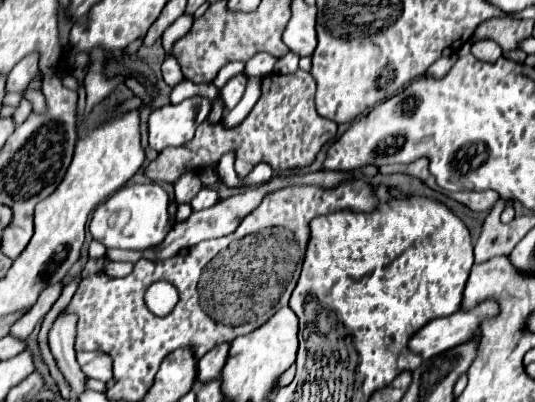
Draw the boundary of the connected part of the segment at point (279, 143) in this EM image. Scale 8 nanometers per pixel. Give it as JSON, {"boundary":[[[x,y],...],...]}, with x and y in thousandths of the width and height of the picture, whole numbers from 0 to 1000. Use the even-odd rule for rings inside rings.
{"boundary":[[[557,174],[550,184],[501,184],[490,194],[490,234],[475,264],[475,274],[437,318],[422,318],[419,303],[396,308],[393,299],[370,313],[366,338],[333,368],[310,368],[284,398],[269,433],[288,453],[325,458],[348,423],[378,423],[378,413],[407,408],[415,383],[441,383],[441,428],[460,438],[475,408],[501,403],[516,428],[576,413],[587,403],[598,368],[628,338],[632,308],[602,294],[587,269],[591,204],[579,179]],[[613,313],[613,333],[609,333]]]}

